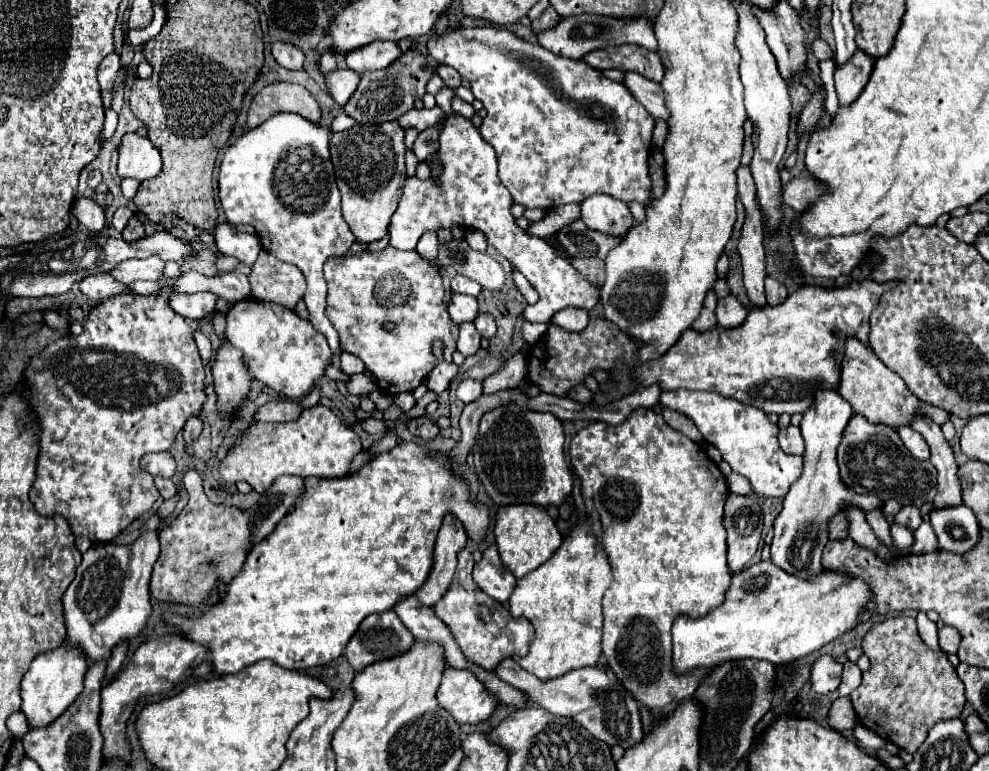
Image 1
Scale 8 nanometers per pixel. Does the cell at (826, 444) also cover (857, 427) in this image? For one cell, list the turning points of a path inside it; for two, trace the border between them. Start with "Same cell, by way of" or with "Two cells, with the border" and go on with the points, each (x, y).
Two cells, with the border (854, 413), (845, 427), (845, 432), (836, 454), (841, 481), (859, 495), (877, 495), (884, 502)

